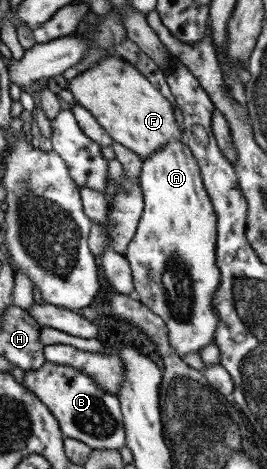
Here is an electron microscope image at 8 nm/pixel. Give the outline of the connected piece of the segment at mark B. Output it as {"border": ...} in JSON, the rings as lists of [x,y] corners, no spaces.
{"border":[[[47,360],[41,369],[35,371],[25,371],[24,382],[25,388],[35,393],[46,403],[55,417],[61,424],[62,432],[65,437],[71,438],[85,445],[92,450],[119,450],[124,445],[124,427],[122,426],[122,413],[118,398],[105,393],[103,389],[99,389],[87,375],[81,370],[74,367],[58,364]]]}

